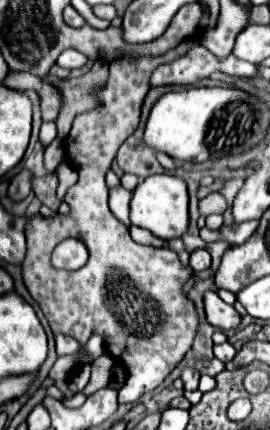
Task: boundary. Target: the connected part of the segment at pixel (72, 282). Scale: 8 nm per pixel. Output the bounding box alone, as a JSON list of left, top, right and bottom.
[24,39,198,403]

